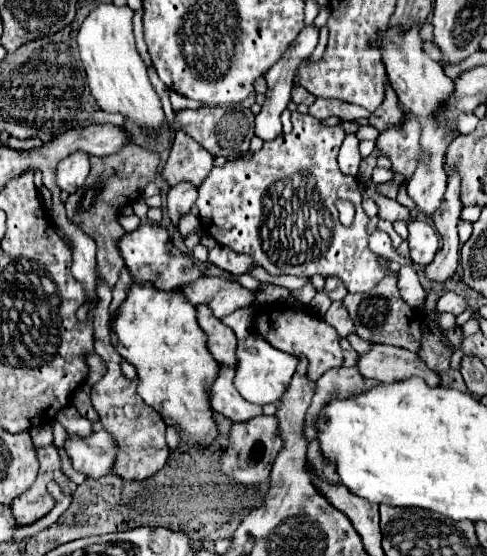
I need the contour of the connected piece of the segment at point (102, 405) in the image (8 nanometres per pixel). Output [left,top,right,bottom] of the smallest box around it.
[91,280,169,482]

